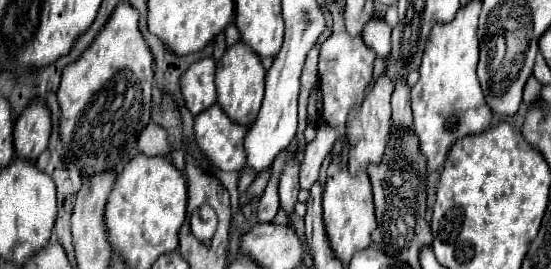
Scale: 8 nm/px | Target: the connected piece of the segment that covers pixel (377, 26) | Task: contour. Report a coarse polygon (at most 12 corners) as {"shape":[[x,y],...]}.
{"shape":[[371,18],[363,40],[381,60],[391,52],[391,28]]}

